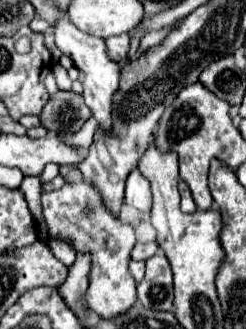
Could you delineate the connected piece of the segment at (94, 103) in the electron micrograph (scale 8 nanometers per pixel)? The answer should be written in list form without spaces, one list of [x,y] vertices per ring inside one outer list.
[[[63,19],[61,23],[57,23],[53,27],[55,31],[55,43],[61,49],[61,53],[69,55],[71,61],[75,63],[75,67],[81,71],[79,73],[79,81],[83,83],[83,97],[85,103],[89,105],[89,109],[93,111],[93,117],[97,119],[99,127],[105,133],[111,133],[113,121],[111,121],[111,113],[113,113],[113,95],[119,91],[119,77],[121,77],[121,67],[119,63],[115,63],[113,59],[109,59],[107,55],[107,45],[103,39],[97,39],[93,35],[85,35],[83,31],[79,31],[71,21]]]

